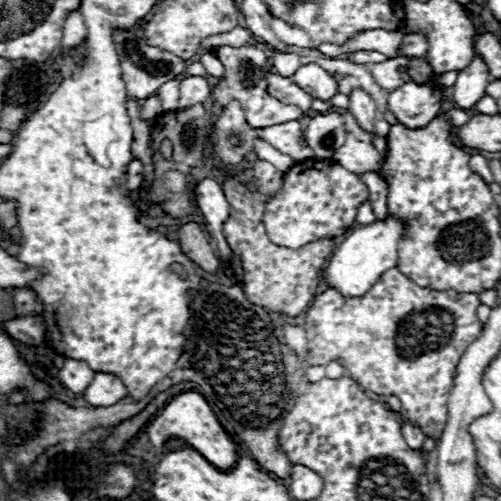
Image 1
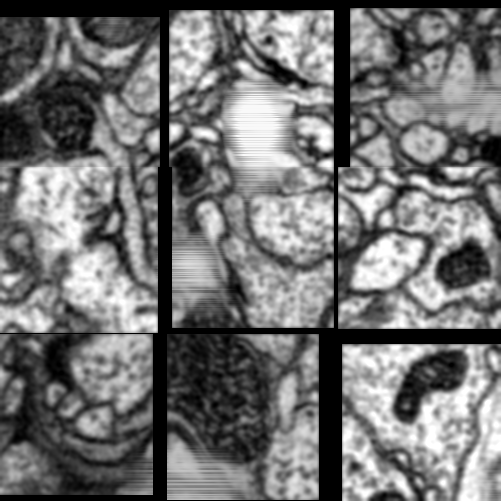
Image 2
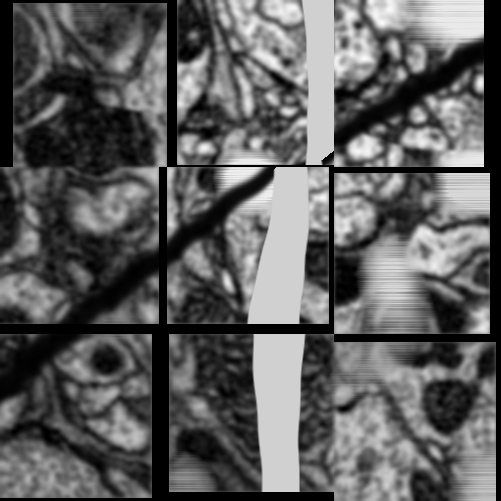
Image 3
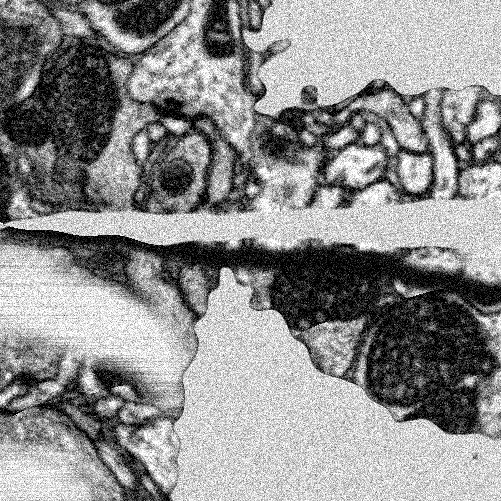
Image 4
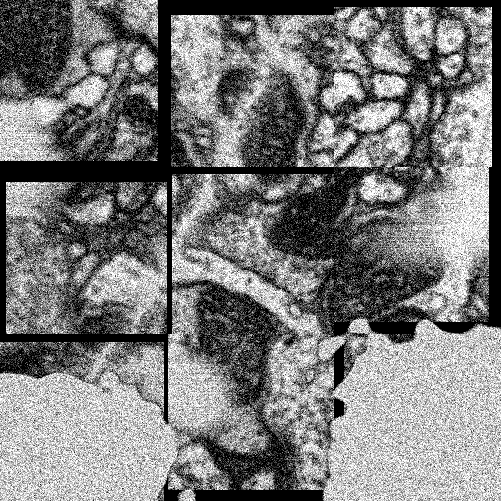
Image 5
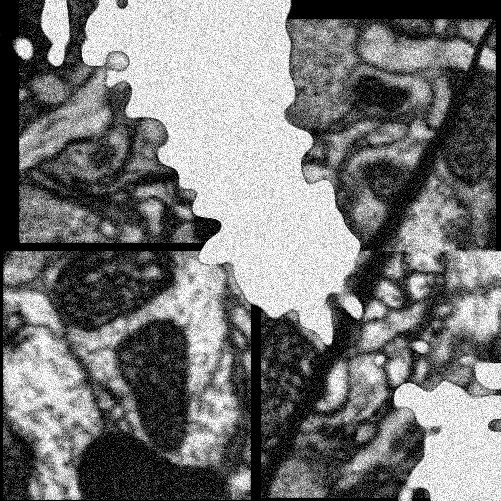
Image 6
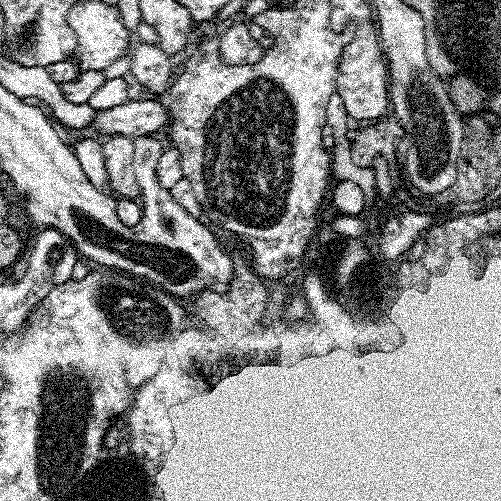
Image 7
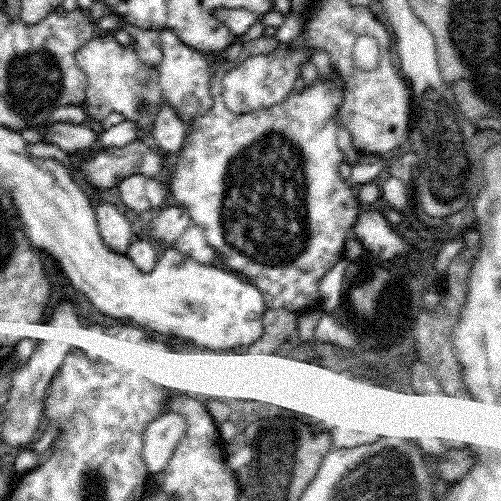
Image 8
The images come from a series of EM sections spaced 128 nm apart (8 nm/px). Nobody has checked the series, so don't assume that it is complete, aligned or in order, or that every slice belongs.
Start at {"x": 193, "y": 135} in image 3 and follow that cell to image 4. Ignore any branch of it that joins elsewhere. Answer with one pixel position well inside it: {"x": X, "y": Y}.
{"x": 142, "y": 146}

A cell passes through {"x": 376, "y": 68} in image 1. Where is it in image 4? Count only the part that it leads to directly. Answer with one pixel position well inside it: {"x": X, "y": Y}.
{"x": 411, "y": 134}

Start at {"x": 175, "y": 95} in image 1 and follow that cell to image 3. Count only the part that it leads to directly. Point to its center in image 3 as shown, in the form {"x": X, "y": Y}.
{"x": 207, "y": 148}

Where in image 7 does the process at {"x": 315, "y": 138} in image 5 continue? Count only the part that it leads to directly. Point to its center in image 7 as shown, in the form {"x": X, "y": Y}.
{"x": 168, "y": 170}

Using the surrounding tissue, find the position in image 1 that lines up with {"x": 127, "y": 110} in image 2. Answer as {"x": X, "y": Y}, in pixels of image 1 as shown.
{"x": 140, "y": 54}

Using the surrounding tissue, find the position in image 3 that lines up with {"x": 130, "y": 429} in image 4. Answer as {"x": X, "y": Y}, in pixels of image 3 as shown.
{"x": 99, "y": 413}

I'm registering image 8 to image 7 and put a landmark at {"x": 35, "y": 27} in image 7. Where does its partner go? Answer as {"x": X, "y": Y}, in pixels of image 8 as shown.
{"x": 47, "y": 72}

